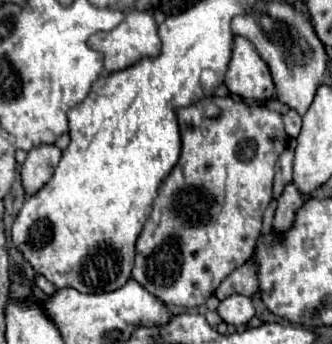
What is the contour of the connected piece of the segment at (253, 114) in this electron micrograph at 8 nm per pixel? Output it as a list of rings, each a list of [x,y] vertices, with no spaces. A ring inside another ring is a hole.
[[[210,96],[200,100],[198,104],[186,106],[186,108],[178,108],[178,124],[180,124],[180,134],[182,134],[182,154],[178,164],[174,166],[174,170],[168,174],[168,178],[162,182],[158,196],[154,200],[152,206],[152,214],[144,224],[144,230],[136,242],[136,262],[132,268],[132,278],[138,280],[148,292],[154,292],[154,296],[158,296],[162,302],[166,304],[176,304],[176,306],[186,306],[186,308],[196,308],[202,306],[218,288],[218,284],[236,268],[240,268],[242,264],[246,264],[254,252],[254,244],[256,238],[260,236],[262,230],[262,214],[264,208],[268,206],[270,198],[272,198],[272,180],[274,180],[274,164],[278,160],[278,156],[284,152],[286,148],[286,134],[284,134],[284,124],[282,124],[282,116],[276,112],[270,112],[264,106],[250,106],[244,102],[236,102],[232,98],[218,98],[218,96]],[[206,110],[214,110],[212,114],[206,114]]]

